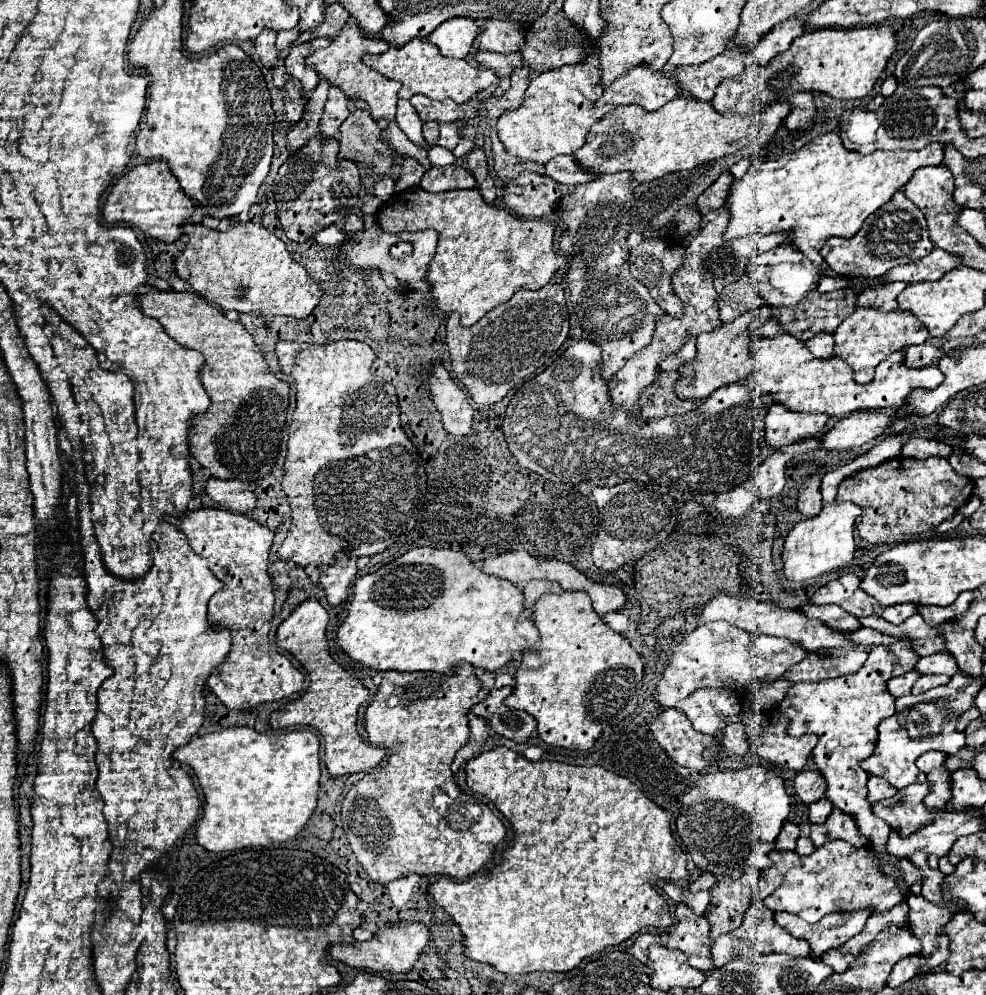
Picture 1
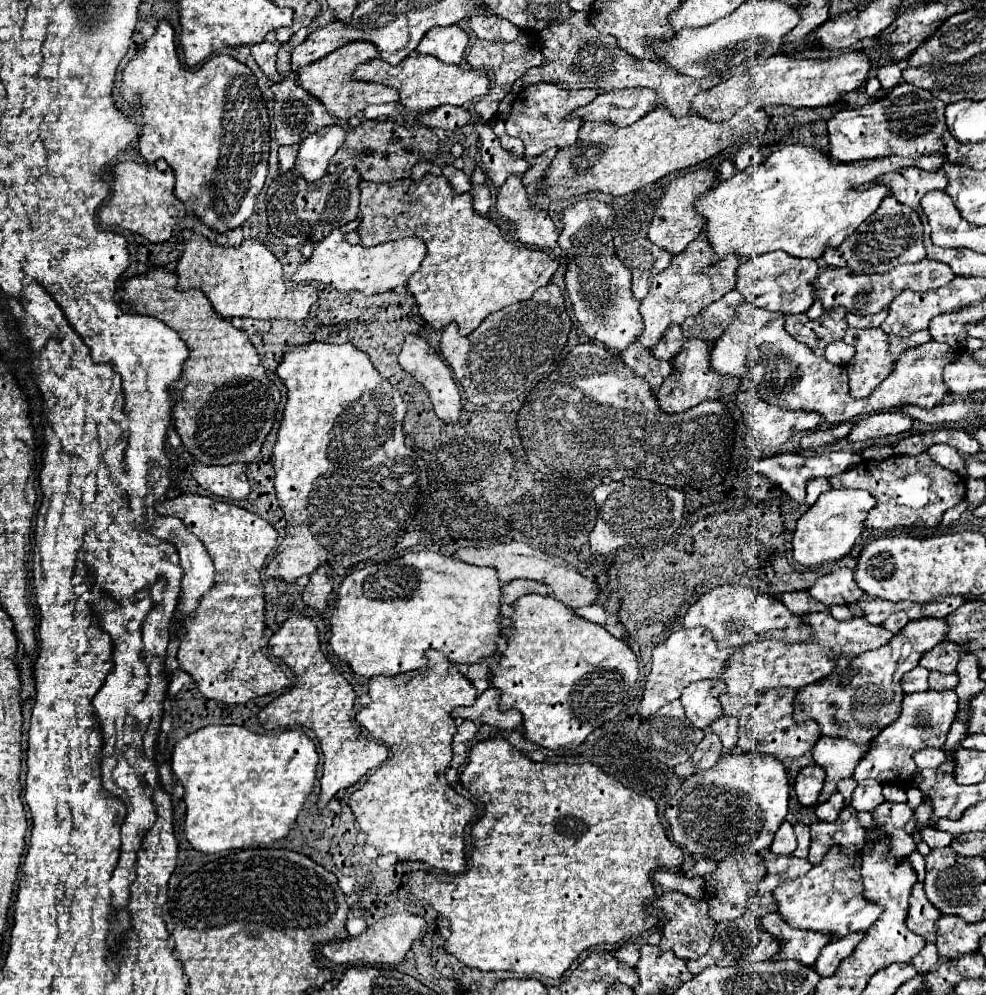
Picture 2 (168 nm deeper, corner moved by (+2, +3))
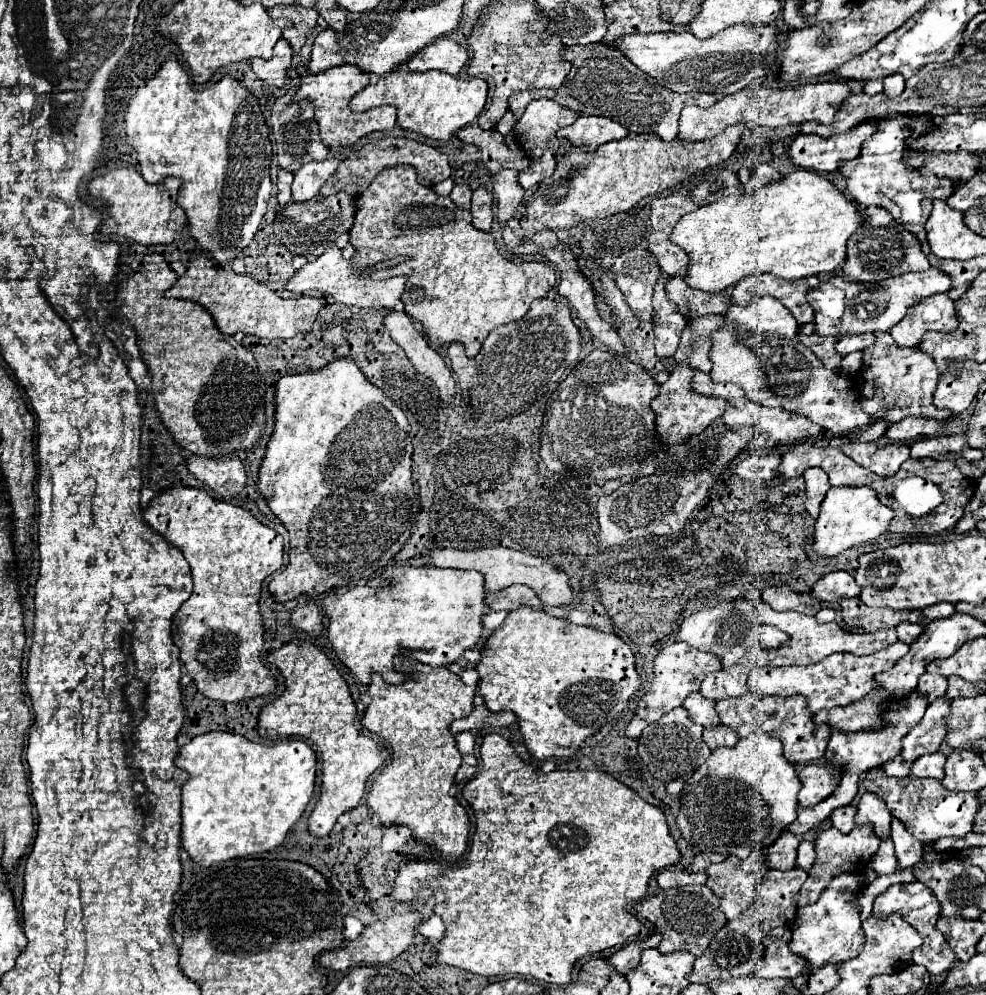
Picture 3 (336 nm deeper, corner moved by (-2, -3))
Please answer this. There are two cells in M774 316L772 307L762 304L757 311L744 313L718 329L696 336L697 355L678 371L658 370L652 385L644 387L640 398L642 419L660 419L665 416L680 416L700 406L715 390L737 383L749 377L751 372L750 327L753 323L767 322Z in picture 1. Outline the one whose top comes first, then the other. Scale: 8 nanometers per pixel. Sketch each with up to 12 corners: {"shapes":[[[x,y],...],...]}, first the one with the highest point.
{"shapes":[[[762,304],[696,336],[675,393],[702,402],[749,377],[750,327],[774,316]],[[658,370],[640,398],[642,419],[680,416],[700,402],[675,393],[678,371]]]}

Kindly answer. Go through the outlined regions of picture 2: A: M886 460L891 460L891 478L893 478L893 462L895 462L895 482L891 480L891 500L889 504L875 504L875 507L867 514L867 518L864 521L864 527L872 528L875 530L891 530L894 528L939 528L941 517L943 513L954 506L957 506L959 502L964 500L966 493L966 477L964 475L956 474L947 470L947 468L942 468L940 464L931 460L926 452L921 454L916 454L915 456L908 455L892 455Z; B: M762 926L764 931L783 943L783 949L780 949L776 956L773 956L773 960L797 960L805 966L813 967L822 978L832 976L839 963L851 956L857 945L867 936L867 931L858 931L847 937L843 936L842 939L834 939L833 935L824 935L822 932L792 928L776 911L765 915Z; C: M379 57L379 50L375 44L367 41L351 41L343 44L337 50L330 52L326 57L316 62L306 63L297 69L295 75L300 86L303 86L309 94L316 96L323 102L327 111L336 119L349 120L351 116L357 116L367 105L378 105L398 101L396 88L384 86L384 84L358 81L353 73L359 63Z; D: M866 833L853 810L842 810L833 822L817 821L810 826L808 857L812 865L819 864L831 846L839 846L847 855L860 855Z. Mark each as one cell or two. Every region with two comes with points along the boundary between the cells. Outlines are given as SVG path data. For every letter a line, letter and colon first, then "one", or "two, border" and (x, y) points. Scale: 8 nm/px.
A: one
B: two, border (834, 939), (820, 951), (812, 966)
C: one
D: one

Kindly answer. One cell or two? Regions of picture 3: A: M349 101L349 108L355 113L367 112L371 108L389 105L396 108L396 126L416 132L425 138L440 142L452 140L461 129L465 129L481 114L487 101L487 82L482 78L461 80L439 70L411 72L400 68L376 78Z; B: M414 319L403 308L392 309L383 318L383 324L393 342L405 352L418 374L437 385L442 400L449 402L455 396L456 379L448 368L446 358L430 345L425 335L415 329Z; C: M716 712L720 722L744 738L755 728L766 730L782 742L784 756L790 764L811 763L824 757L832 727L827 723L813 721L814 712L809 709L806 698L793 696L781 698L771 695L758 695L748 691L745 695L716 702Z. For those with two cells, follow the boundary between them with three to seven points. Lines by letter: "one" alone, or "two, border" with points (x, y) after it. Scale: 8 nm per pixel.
A: one
B: one
C: one

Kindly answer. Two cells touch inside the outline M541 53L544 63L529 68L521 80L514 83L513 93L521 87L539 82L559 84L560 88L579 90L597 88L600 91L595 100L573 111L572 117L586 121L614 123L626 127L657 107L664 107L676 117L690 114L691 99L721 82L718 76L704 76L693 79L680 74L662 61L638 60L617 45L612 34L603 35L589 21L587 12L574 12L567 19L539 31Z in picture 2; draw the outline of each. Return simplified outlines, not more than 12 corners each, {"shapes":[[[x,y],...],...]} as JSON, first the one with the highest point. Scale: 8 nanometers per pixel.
{"shapes":[[[587,12],[539,31],[544,63],[513,93],[539,82],[579,90],[647,87],[657,107],[690,114],[721,82],[638,60]],[[656,90],[600,91],[572,117],[626,127],[653,110]]]}

